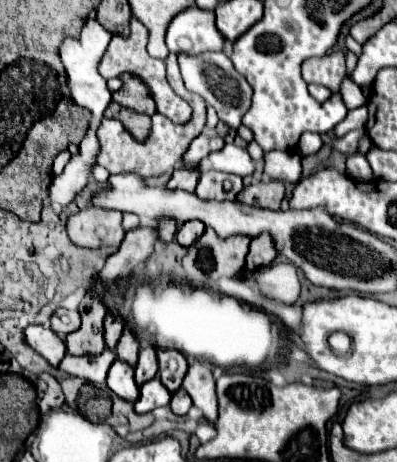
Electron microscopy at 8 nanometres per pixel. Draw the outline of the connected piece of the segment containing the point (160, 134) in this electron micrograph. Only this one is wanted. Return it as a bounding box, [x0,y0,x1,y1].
[98,53,206,177]

